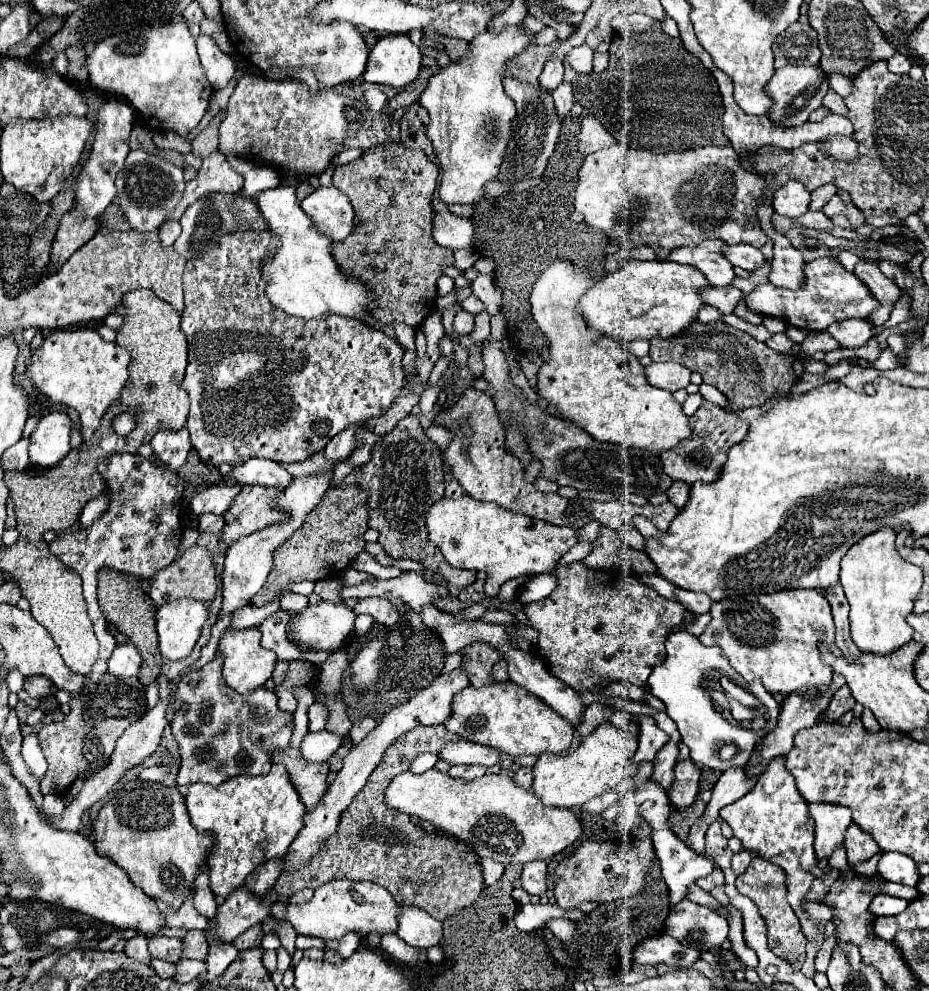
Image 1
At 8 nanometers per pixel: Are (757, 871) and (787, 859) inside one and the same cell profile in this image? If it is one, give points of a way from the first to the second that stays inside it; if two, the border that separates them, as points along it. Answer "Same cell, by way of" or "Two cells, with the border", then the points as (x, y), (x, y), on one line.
Two cells, with the border (757, 855), (766, 857), (772, 864), (780, 866), (786, 873), (787, 899), (796, 916), (800, 919), (801, 929), (806, 938)

